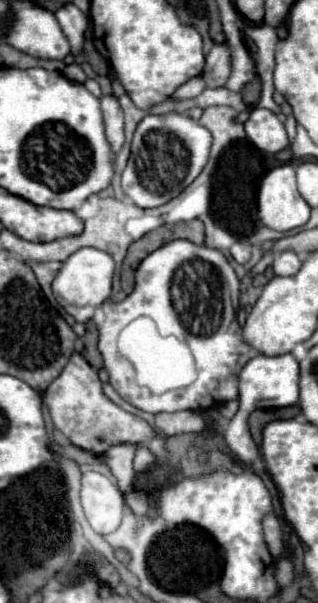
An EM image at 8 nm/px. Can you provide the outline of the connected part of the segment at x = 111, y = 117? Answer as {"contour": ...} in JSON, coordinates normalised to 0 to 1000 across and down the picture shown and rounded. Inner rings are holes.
{"contour":[[[318,159],[318,182],[324,182],[324,196],[330,196],[330,222],[336,222],[349,252],[362,259],[393,235],[387,186],[381,186],[368,163],[355,163],[355,159]]]}

